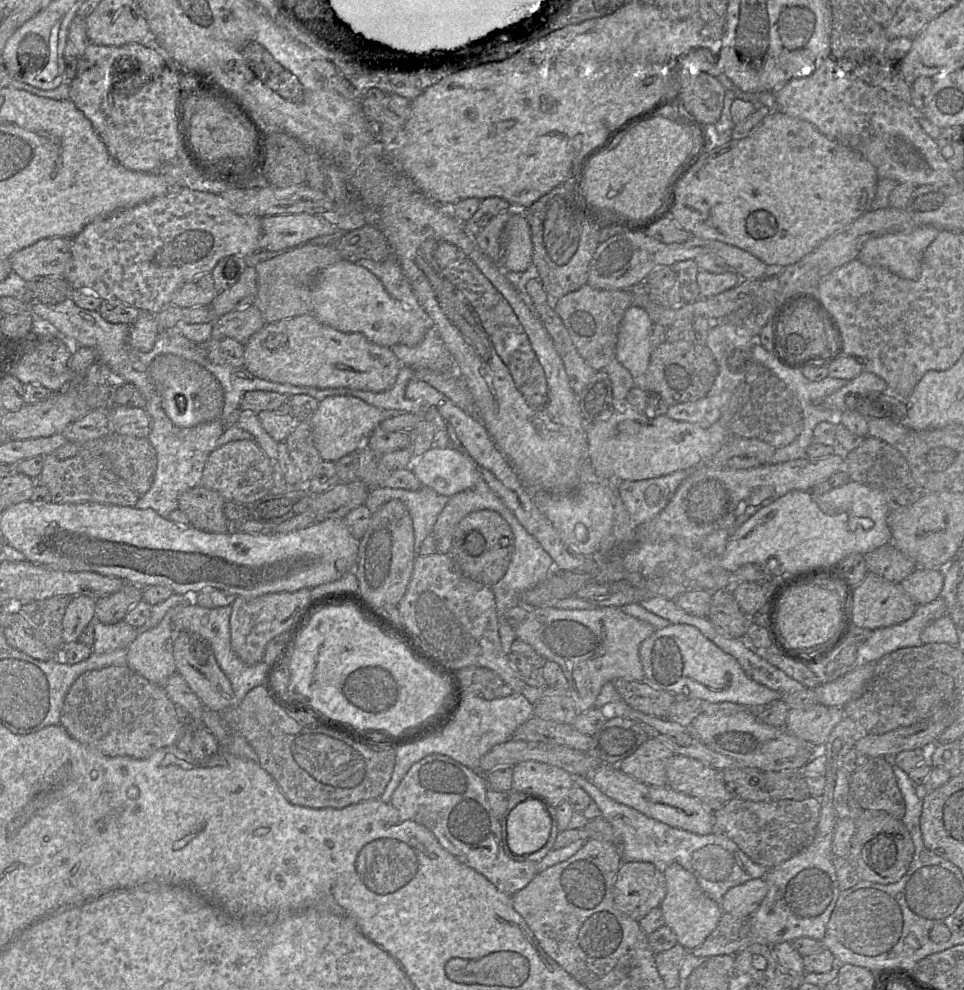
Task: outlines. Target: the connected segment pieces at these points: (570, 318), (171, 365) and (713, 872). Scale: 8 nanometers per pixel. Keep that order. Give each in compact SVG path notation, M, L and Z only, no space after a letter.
M588 284L583 285L576 291L561 297L554 310L561 318L564 326L569 332L572 342L579 355L595 371L604 370L615 356L615 349L618 340L620 324L629 307L633 306L633 290L601 290L595 289Z
M70 298L58 304L33 303L31 310L49 321L73 346L94 349L98 360L109 367L115 379L133 384L144 396L145 410L151 417L151 430L147 439L156 451L157 467L151 487L139 496L133 507L153 509L164 518L178 509L178 499L182 493L200 485L206 460L218 447L217 441L227 427L227 418L239 407L241 398L248 391L273 391L287 396L305 394L318 402L330 396L352 396L377 408L423 417L430 408L430 405L421 405L405 397L405 388L414 378L414 368L409 366L402 366L395 384L382 392L295 386L258 378L244 366L214 364L198 352L196 343L183 336L175 327L162 329L152 349L141 352L128 343L130 324L110 323L97 310L82 309Z
M573 778L574 784L590 796L600 809L602 817L612 825L619 839L616 847L622 862L651 863L662 873L668 866L677 863L695 876L699 886L719 907L729 889L753 879L764 878L769 870L754 863L730 838L719 831L697 835L670 827L609 798L586 778Z

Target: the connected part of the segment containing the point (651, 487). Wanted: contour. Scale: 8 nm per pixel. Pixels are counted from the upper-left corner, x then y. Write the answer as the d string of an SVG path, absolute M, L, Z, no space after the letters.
M679 470L671 474L639 480L623 480L618 485L619 497L637 525L654 519L668 504L679 485L690 471Z

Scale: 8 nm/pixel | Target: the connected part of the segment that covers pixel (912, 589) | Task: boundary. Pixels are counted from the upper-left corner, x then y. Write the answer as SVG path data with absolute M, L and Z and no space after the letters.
M916 568L899 585L918 606L930 603L938 598L943 582L943 570Z

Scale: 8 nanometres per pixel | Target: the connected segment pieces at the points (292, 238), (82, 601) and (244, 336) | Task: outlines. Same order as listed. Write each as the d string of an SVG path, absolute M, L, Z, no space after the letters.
M308 213L274 215L261 218L260 250L290 250L312 239L339 231L321 215Z
M86 596L70 597L63 620L64 645L78 642L82 631L95 619L95 600Z
M255 305L231 311L214 321L211 339L233 338L245 344L247 340L265 325L265 320Z

